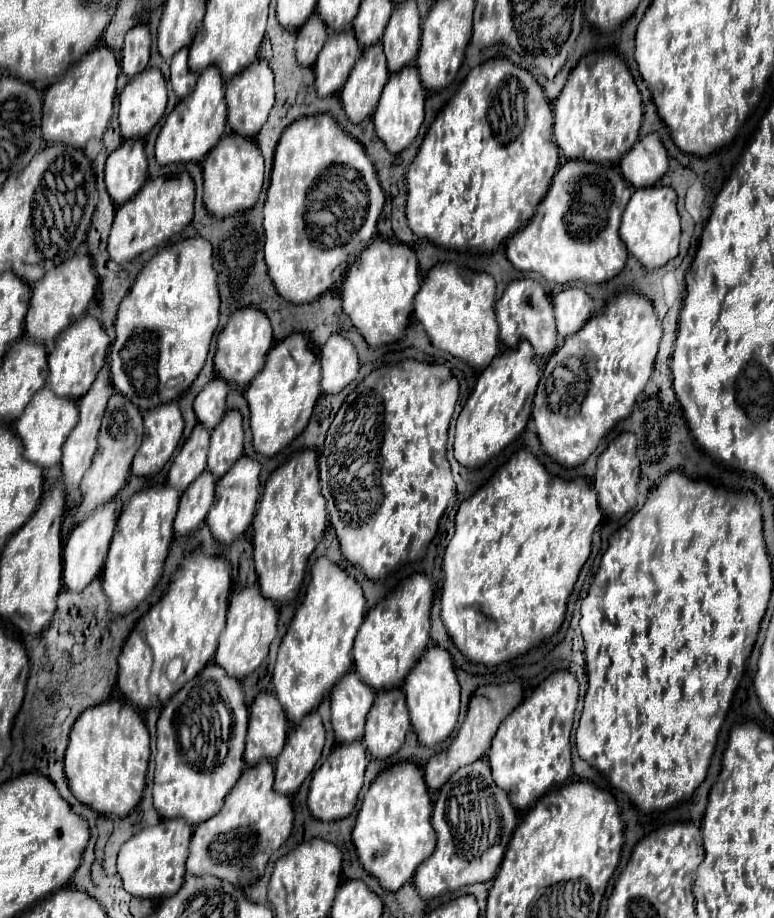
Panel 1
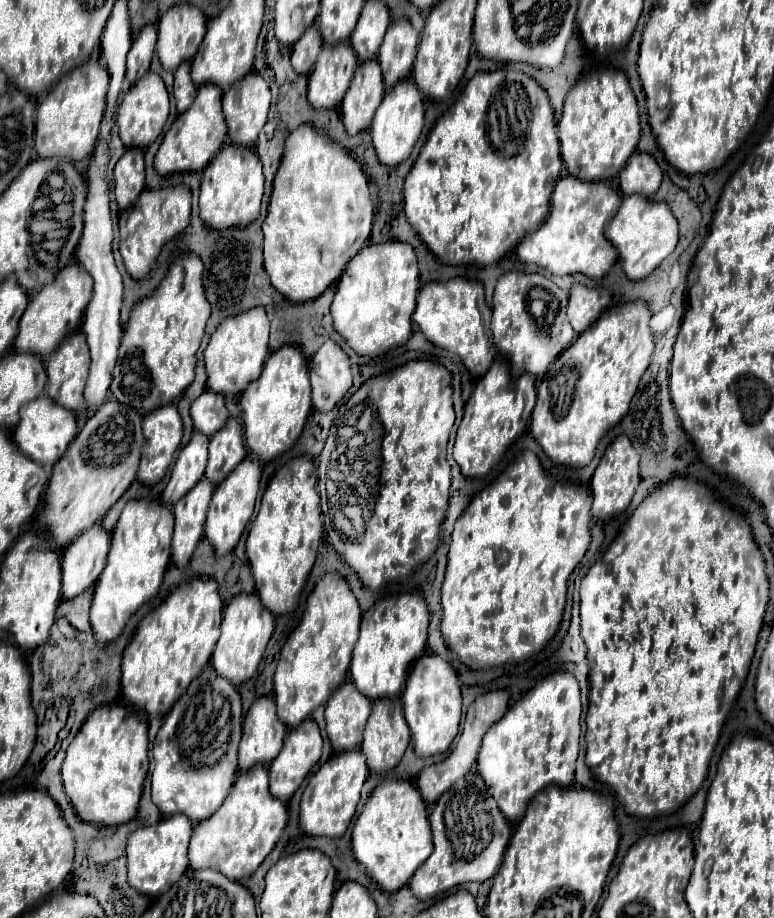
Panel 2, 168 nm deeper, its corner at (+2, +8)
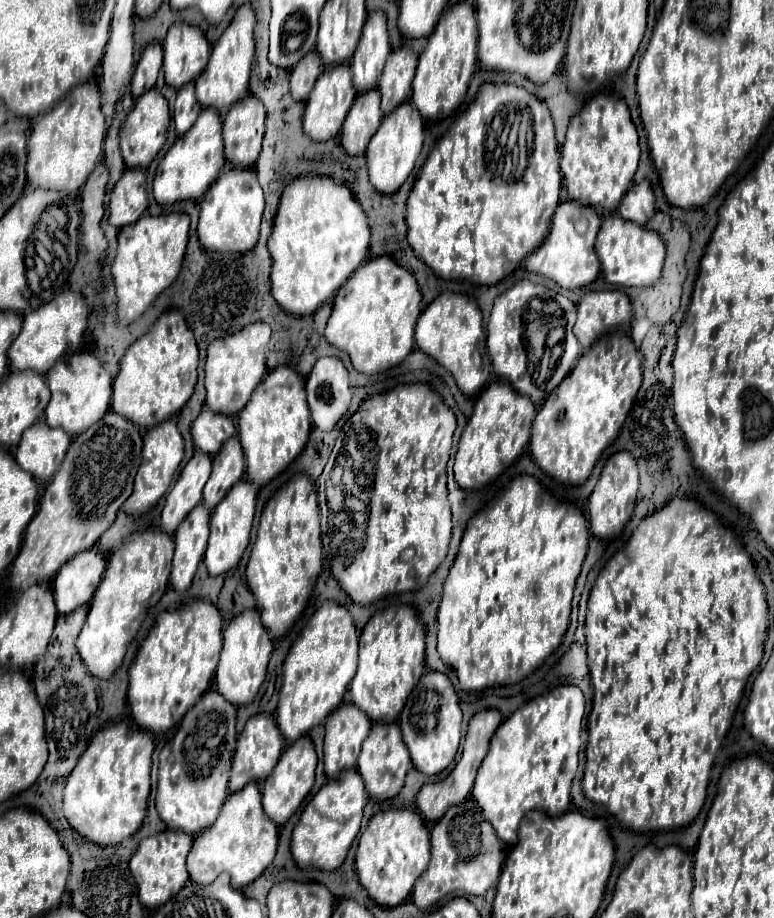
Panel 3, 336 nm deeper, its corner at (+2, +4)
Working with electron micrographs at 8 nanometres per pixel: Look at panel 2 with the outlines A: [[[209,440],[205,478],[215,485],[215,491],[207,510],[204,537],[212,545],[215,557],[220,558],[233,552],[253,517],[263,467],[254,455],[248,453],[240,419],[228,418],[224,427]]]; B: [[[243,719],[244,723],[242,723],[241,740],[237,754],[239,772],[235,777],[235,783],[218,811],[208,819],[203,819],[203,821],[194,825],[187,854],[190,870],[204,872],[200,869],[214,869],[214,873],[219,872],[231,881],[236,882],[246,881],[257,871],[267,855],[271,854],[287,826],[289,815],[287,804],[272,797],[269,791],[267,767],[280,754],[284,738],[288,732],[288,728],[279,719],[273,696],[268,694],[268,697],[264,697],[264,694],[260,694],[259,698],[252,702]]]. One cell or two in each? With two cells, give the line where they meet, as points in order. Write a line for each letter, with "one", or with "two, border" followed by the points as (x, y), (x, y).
A: two, border (249, 454), (222, 482), (215, 486)
B: two, border (266, 767), (258, 763), (239, 772)

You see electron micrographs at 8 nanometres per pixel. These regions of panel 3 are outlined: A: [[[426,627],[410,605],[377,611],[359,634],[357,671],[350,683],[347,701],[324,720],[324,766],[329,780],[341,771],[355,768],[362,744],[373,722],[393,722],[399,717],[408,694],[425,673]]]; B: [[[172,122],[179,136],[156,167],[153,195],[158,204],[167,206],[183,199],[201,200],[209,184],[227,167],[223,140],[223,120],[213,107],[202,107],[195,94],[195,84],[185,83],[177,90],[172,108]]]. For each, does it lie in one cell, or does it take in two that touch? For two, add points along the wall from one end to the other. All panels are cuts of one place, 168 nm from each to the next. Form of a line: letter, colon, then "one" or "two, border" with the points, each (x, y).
A: two, border (347, 700), (353, 702), (373, 721)
B: two, border (203, 107), (195, 121), (182, 134), (178, 135)

